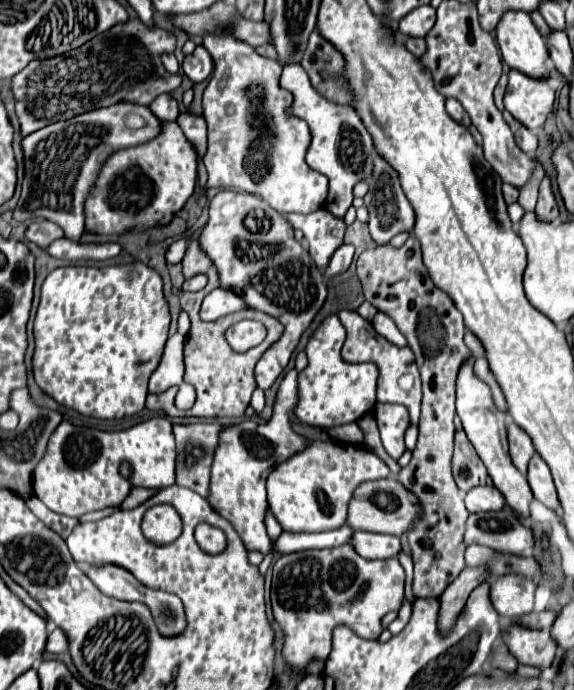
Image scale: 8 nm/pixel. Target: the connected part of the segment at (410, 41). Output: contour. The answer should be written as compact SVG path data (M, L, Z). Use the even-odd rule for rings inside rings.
M407 37L407 39L405 39L405 47L407 47L415 57L423 57L425 51L427 51L425 39L415 39L415 37Z

